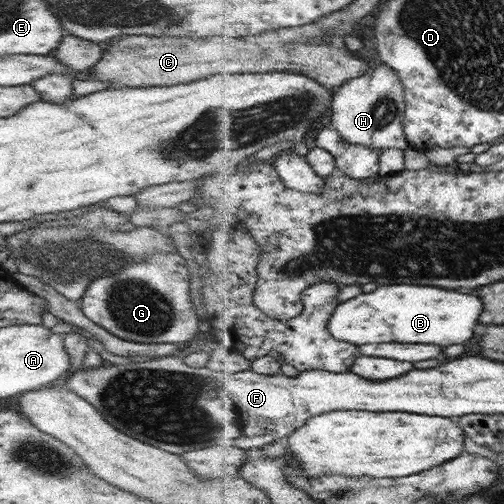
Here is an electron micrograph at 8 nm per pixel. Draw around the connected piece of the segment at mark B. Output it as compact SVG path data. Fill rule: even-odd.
M382 286L372 294L362 294L341 303L330 319L329 329L337 339L356 346L382 342L440 346L466 344L472 338L474 326L478 324L478 318L482 314L482 302L474 294L464 294L458 290L446 290L436 286Z

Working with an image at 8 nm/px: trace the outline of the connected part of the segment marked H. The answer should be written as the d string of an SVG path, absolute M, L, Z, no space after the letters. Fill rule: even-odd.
M376 61L364 76L334 90L332 127L352 144L366 145L381 152L410 149L404 125L407 108L406 85L387 62Z

